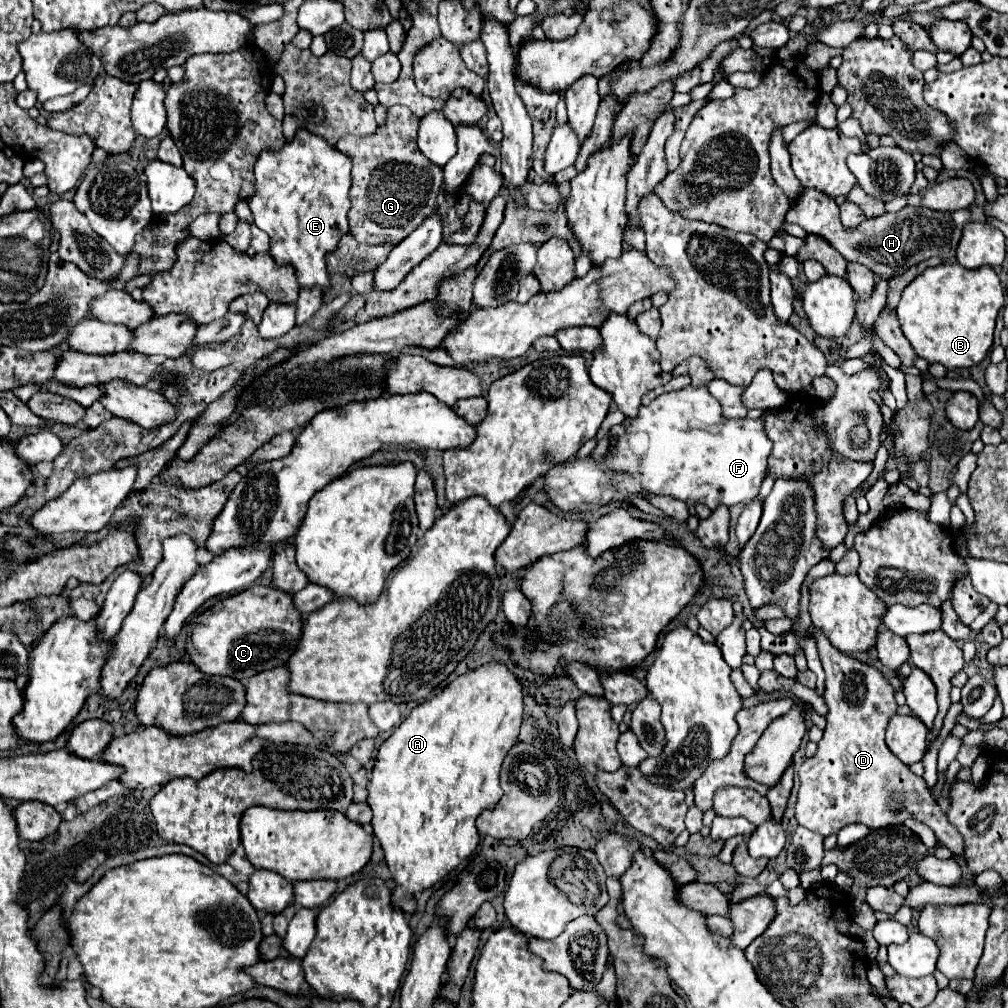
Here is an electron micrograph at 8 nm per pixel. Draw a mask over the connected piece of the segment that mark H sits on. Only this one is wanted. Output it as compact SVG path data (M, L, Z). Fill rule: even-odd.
M803 187L799 191L799 197L793 199L785 219L787 223L801 225L807 233L825 237L847 261L869 267L881 279L893 279L895 275L901 275L901 271L907 271L911 265L921 263L929 257L941 257L945 261L955 259L955 249L965 223L971 221L971 211L961 209L955 213L943 213L927 207L907 205L897 213L885 213L877 219L865 219L861 227L847 229L839 219L839 205L829 195L823 195L817 189Z

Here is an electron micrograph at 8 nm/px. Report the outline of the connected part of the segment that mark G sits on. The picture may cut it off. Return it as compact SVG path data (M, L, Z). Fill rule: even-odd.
M395 105L387 109L387 119L377 127L373 135L357 137L343 135L337 143L341 153L347 153L353 159L353 185L351 185L351 209L349 209L349 231L361 243L399 243L421 223L425 215L441 211L447 221L451 209L451 233L459 229L461 217L469 207L469 197L463 189L455 197L443 193L443 169L435 163L429 163L417 147L419 117L409 111L409 107ZM457 203L461 203L457 207ZM455 209L461 213L453 217Z

